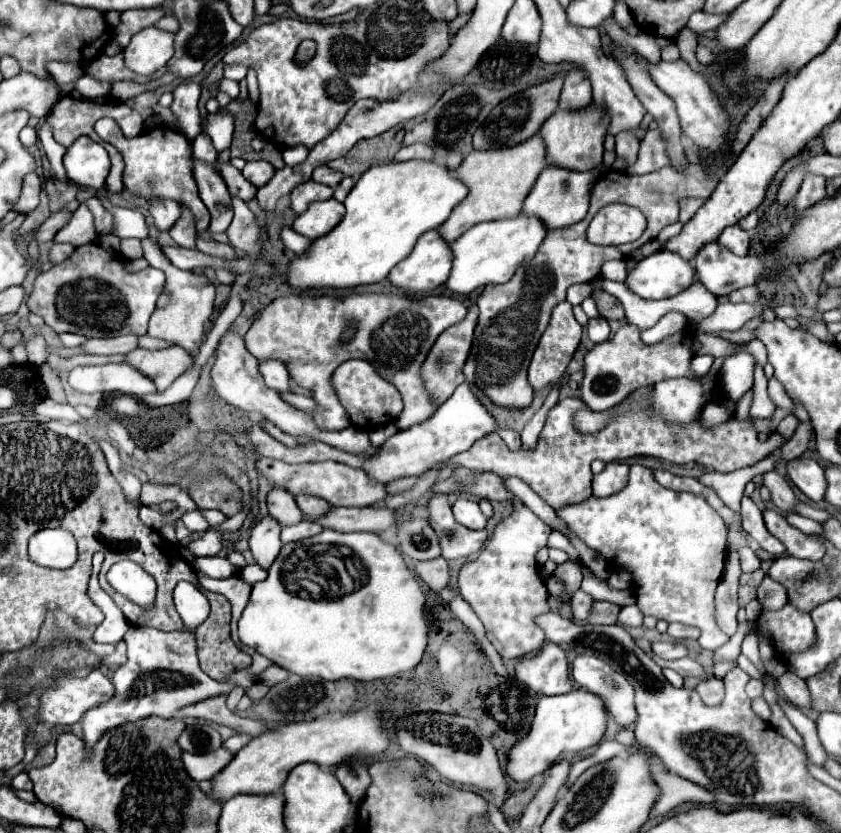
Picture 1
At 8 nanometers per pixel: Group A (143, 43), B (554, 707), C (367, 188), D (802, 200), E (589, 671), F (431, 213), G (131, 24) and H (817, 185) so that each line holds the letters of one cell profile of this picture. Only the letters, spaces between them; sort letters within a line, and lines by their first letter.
A
B
C F
D H
E
G

